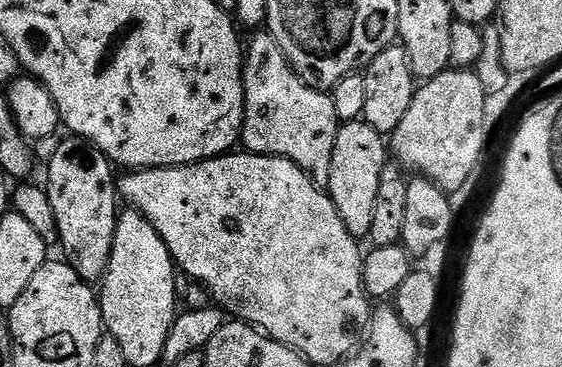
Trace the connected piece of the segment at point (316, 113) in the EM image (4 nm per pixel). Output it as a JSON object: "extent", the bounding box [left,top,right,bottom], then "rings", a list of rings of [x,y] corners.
{"extent":[241,33,340,184],"rings":[[[263,33],[255,37],[244,51],[242,68],[246,108],[242,122],[241,146],[252,155],[275,155],[281,159],[292,161],[300,170],[305,171],[315,183],[329,184],[332,169],[332,149],[336,145],[336,137],[340,121],[336,117],[336,105],[333,94],[318,91],[310,87],[292,69],[288,57],[276,45],[276,37]]]}

